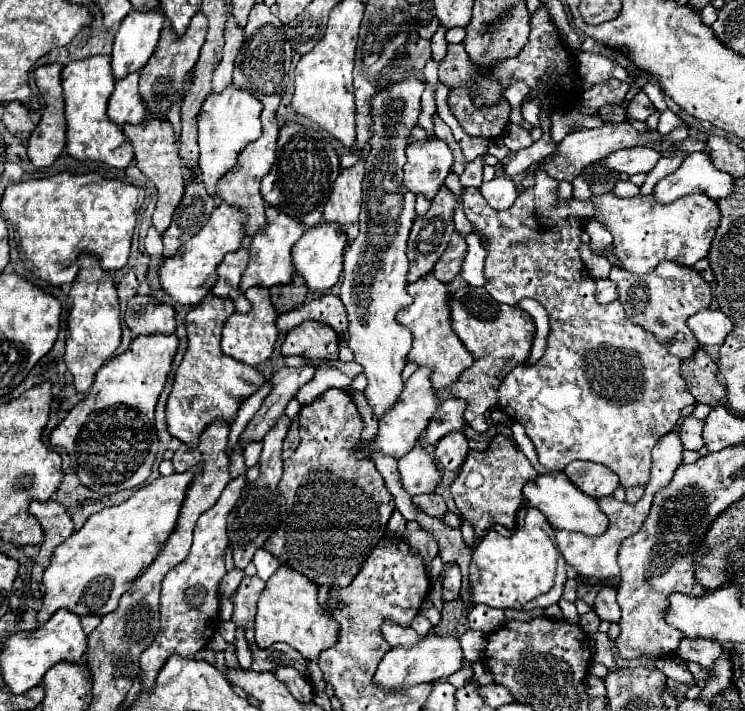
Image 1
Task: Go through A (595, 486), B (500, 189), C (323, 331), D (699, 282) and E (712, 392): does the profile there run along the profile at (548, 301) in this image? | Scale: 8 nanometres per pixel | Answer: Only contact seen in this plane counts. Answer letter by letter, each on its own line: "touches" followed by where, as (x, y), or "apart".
A: touches (597, 462)
B: touches (492, 206)
C: apart
D: touches (649, 330)
E: touches (685, 383)

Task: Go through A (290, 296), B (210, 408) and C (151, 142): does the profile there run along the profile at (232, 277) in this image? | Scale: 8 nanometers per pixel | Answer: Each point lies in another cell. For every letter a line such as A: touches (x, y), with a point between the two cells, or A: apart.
A: apart
B: touches (225, 297)
C: apart

